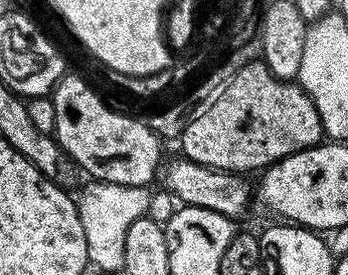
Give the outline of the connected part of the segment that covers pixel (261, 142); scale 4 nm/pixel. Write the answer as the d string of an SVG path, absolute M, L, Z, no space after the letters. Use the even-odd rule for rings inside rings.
M245 61L242 69L226 80L202 107L196 116L189 118L184 132L178 138L178 145L184 150L181 151L183 158L198 165L213 167L214 170L260 173L280 159L313 147L325 138L322 117L304 88L299 82L279 79L263 61Z

